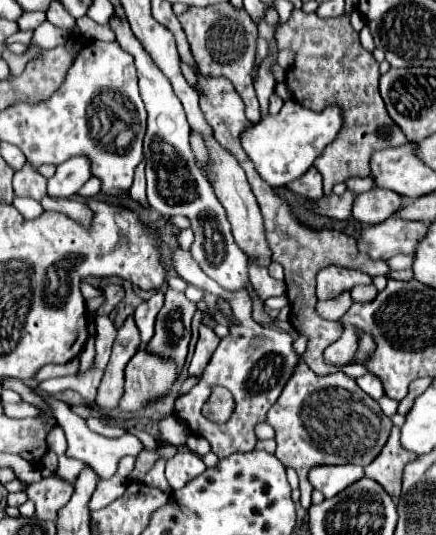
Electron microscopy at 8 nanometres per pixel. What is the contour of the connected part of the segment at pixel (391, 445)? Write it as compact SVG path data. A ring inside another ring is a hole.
M394 426L380 456L372 464L368 464L364 468L364 472L372 480L376 480L380 486L384 486L384 490L394 500L398 500L400 488L402 488L404 462L412 462L412 460L416 460L416 454L412 454L400 446L400 428Z

